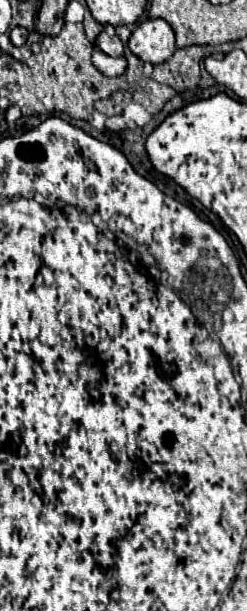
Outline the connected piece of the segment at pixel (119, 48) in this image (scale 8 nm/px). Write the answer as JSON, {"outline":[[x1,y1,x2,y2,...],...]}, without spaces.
{"outline":[[104,30,96,38,96,46,108,56,122,56,122,52,124,52,124,46,122,46,120,38,118,36,108,36,108,32,104,32]]}

